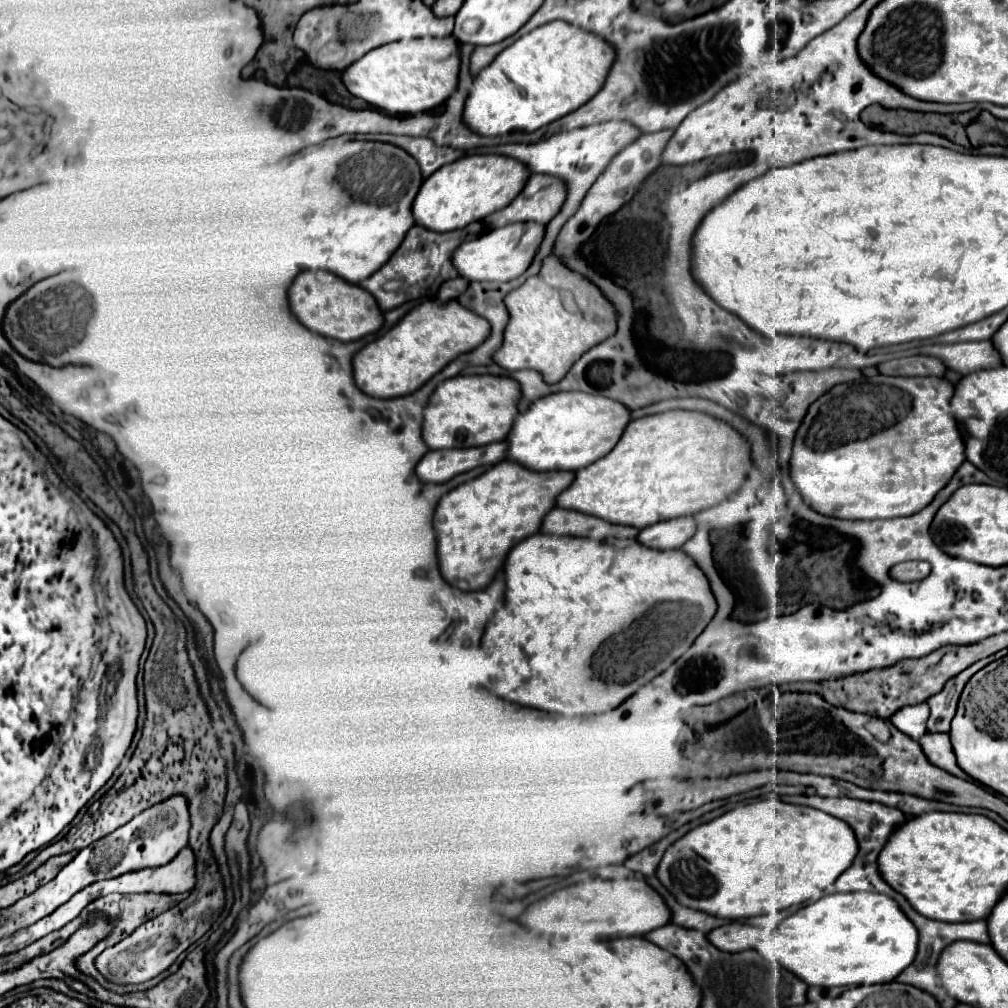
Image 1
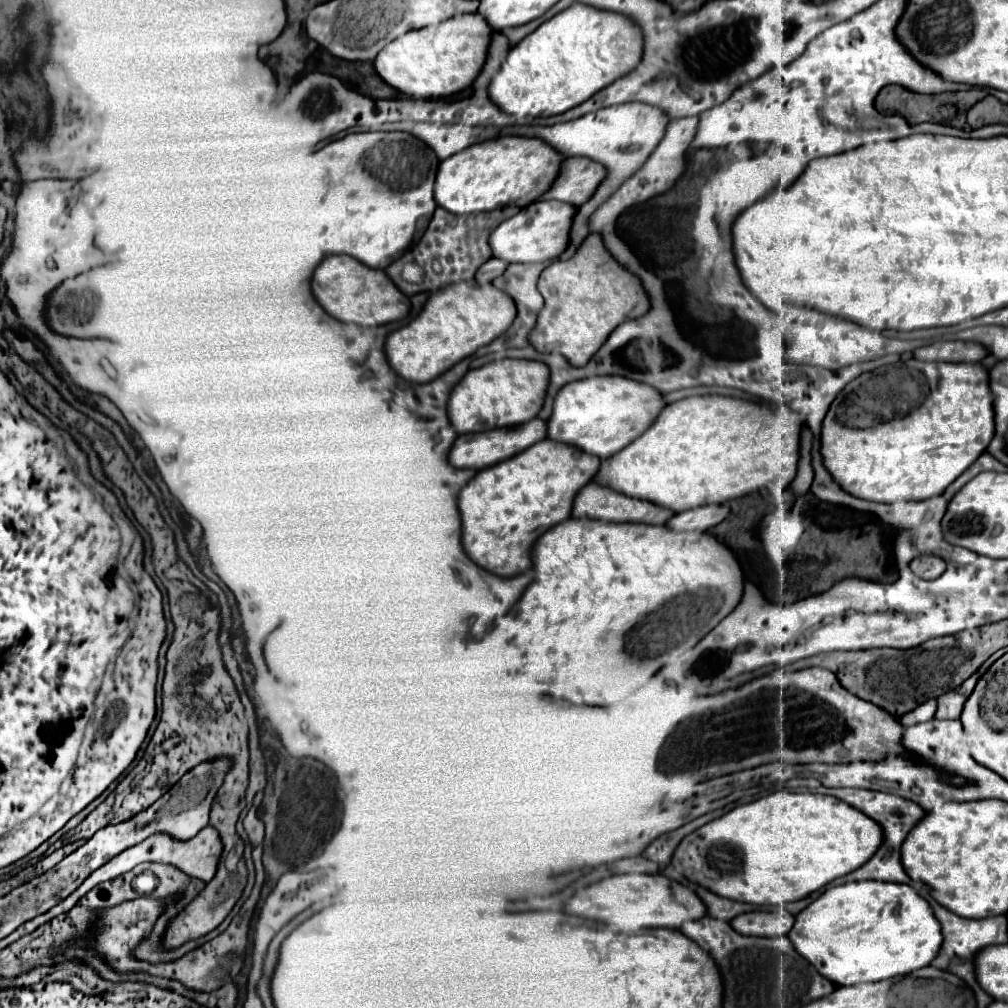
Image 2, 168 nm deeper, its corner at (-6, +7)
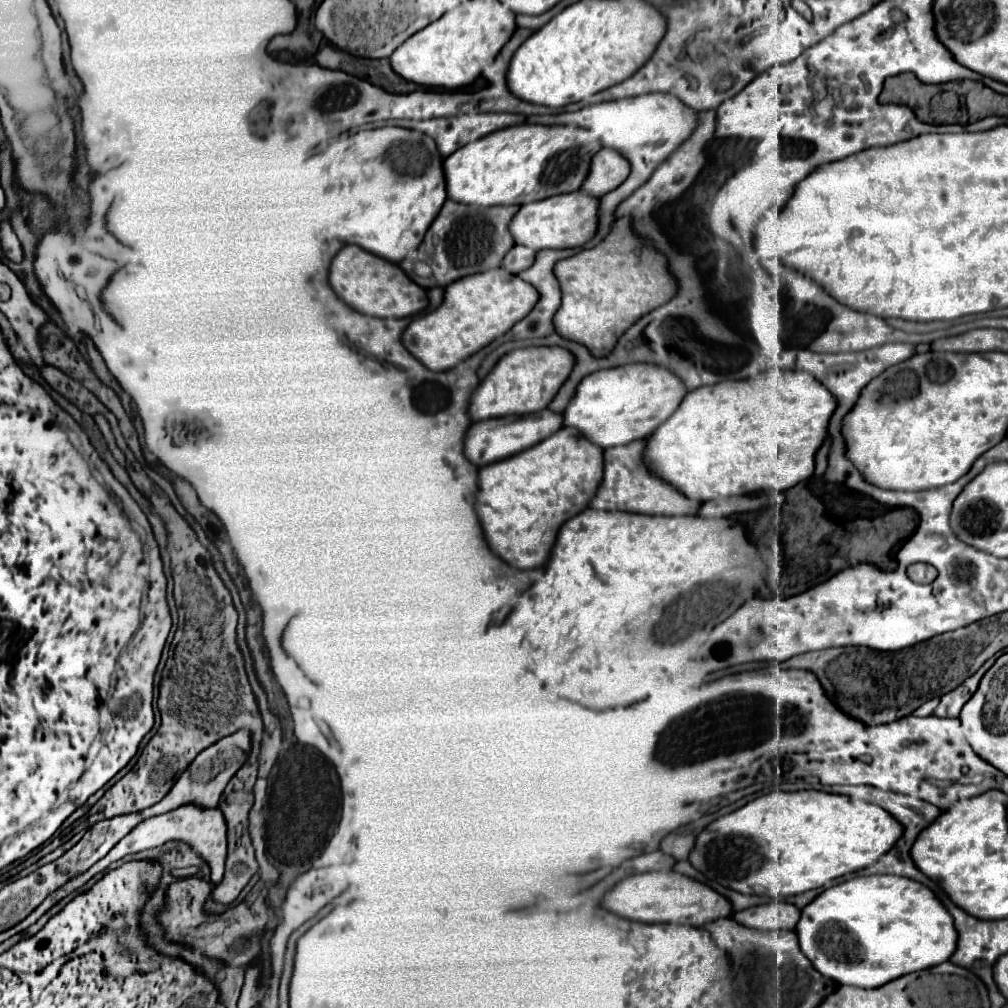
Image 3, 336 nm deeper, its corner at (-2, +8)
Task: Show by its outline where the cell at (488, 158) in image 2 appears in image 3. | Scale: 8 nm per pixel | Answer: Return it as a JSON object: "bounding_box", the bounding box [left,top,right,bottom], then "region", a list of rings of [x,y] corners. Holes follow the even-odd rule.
{"bounding_box":[445,124,601,206],"region":[[[543,124],[509,126],[469,142],[445,158],[447,196],[461,204],[521,206],[555,194],[575,192],[589,174],[589,164],[599,150],[601,140],[593,140],[583,128],[549,128]]]}

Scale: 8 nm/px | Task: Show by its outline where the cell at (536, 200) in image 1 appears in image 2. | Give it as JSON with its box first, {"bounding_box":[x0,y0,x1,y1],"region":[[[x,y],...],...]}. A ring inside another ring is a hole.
{"bounding_box":[537,157,603,207],"region":[[[569,157],[561,163],[553,185],[537,201],[563,201],[579,207],[593,195],[603,177],[603,165],[585,157]]]}

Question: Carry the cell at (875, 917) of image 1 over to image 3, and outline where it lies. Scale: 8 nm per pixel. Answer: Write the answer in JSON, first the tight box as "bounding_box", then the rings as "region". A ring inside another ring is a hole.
{"bounding_box":[795,874,957,988],"region":[[[865,874],[845,880],[821,892],[811,904],[801,910],[801,920],[795,926],[799,946],[809,956],[817,972],[839,984],[857,988],[879,988],[899,976],[927,970],[947,962],[957,948],[957,930],[953,916],[933,890],[921,882],[893,874]]]}

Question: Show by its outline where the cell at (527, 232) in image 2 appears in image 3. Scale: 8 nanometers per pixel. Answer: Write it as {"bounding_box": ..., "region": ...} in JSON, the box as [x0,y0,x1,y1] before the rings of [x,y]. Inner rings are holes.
{"bounding_box":[509,190,597,250],"region":[[[577,190],[523,204],[521,210],[515,214],[509,230],[517,244],[531,246],[535,250],[583,246],[597,234],[597,200],[597,196],[589,196],[587,192]]]}

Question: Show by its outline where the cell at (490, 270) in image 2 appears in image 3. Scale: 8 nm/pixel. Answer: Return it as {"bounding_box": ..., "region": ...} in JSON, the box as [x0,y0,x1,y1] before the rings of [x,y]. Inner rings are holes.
{"bounding_box":[503,248,537,274],"region":[[[511,248],[509,250],[509,254],[505,256],[505,260],[503,260],[503,268],[505,270],[509,270],[509,272],[513,272],[513,274],[517,274],[517,272],[523,272],[525,268],[529,268],[533,262],[535,262],[535,254],[537,252],[533,252],[533,248]]]}

